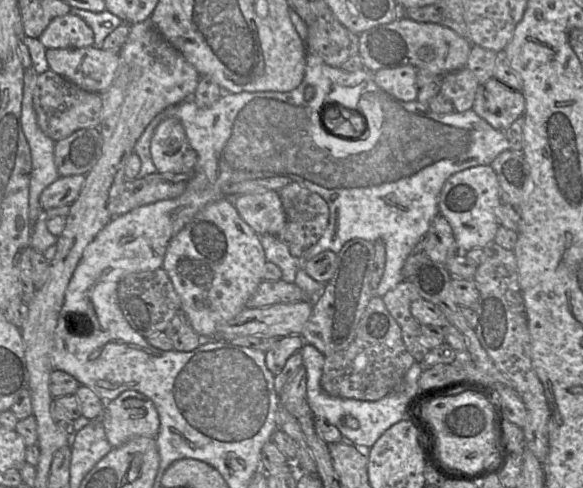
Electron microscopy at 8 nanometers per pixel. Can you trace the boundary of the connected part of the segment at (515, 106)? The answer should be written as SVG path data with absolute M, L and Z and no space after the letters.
M495 78L479 85L472 106L480 118L503 132L523 115L524 109L523 94L508 88Z

